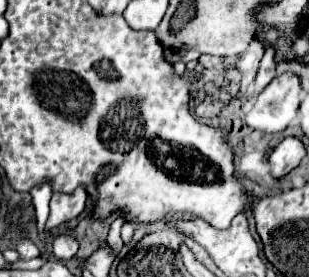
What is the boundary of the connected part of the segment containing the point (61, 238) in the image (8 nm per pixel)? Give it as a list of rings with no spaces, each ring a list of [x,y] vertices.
[[[71,230],[57,234],[57,238],[53,240],[53,254],[59,260],[73,258],[73,254],[77,252],[77,248],[79,248],[79,242],[77,242],[77,238],[75,238],[75,234]]]

